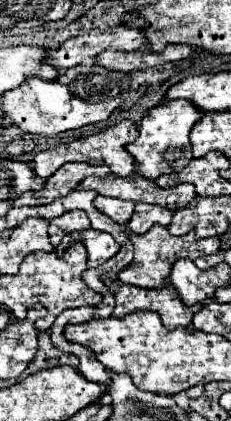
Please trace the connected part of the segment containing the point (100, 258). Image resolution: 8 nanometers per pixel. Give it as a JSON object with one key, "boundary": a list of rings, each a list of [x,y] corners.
{"boundary":[[[83,230],[67,234],[61,242],[61,248],[67,248],[73,242],[83,242],[89,254],[87,268],[97,268],[99,264],[105,264],[109,258],[113,258],[119,252],[119,244],[113,240],[111,234],[99,232],[99,230]]]}

